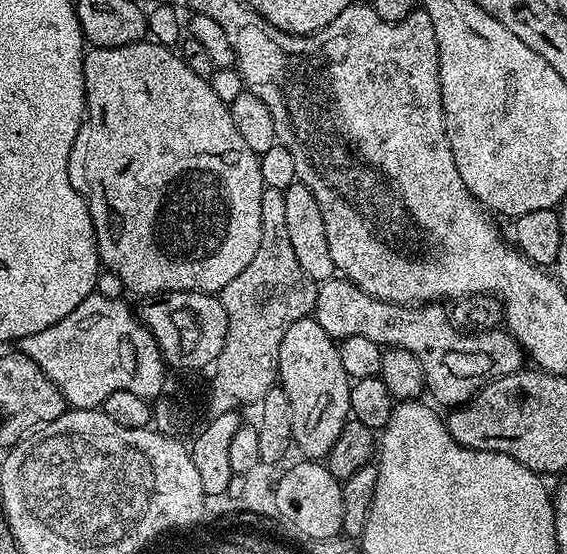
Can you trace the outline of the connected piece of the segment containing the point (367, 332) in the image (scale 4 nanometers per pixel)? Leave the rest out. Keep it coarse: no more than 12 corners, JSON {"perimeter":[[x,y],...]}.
{"perimeter":[[343,278],[314,317],[337,342],[410,350],[437,405],[521,371],[507,330],[460,332],[433,302],[391,304]]}

